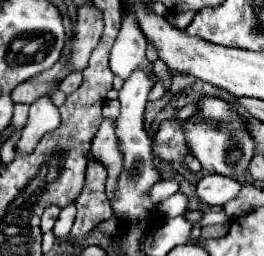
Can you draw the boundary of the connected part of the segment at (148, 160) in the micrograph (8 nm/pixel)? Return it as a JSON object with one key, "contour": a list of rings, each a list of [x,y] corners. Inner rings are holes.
{"contour":[[[138,67],[124,83],[118,97],[122,109],[116,121],[116,135],[120,139],[120,149],[124,153],[124,171],[120,173],[120,179],[118,179],[118,189],[112,199],[112,209],[114,209],[114,215],[120,219],[120,223],[156,217],[156,203],[148,199],[148,191],[156,181],[160,181],[160,173],[152,165],[152,155],[150,155],[152,139],[144,131],[144,107],[148,103],[148,93],[152,87],[154,87],[154,81],[148,69]]]}

